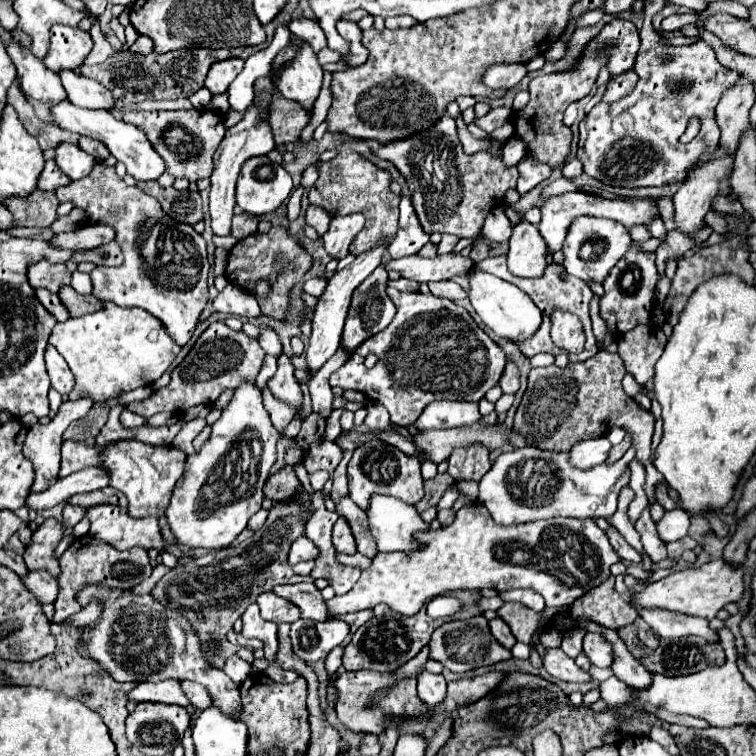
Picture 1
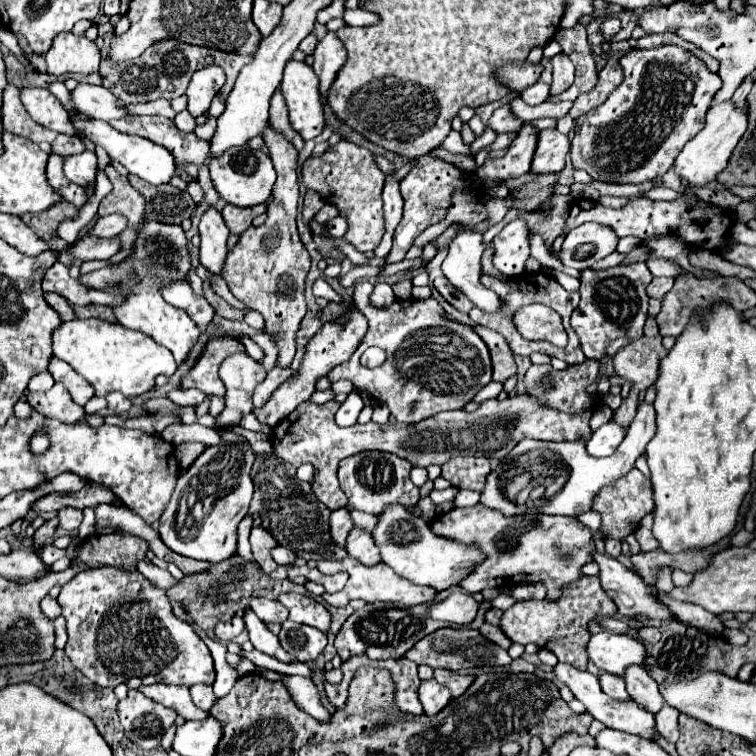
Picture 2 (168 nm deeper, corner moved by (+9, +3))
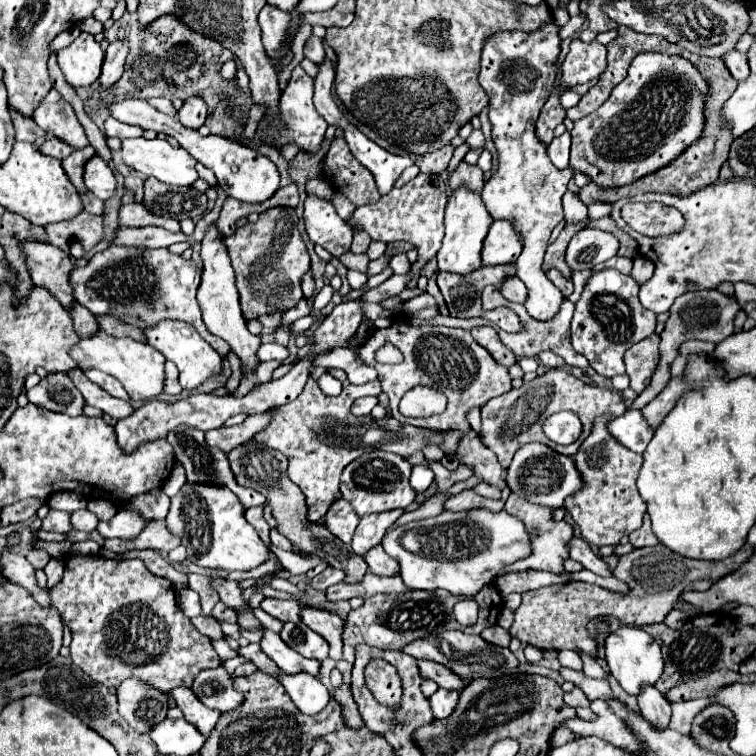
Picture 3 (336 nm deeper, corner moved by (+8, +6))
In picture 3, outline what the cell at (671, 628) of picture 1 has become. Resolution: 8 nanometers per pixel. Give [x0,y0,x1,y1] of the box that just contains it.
[567,538,611,576]

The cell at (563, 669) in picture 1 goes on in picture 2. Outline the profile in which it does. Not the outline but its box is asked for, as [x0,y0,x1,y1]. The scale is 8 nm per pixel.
[554,663,656,739]

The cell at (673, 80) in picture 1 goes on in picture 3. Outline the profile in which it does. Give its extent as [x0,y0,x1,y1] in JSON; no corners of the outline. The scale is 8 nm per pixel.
[569,52,707,188]

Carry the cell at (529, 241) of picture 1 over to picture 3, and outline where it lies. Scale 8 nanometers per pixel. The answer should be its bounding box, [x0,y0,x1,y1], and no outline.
[483,220,521,266]

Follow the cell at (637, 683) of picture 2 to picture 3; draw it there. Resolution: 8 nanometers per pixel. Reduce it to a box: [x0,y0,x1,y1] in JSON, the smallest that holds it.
[637,686,671,728]

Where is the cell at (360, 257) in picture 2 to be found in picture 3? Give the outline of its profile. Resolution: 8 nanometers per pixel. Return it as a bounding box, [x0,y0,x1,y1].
[303,194,353,256]

